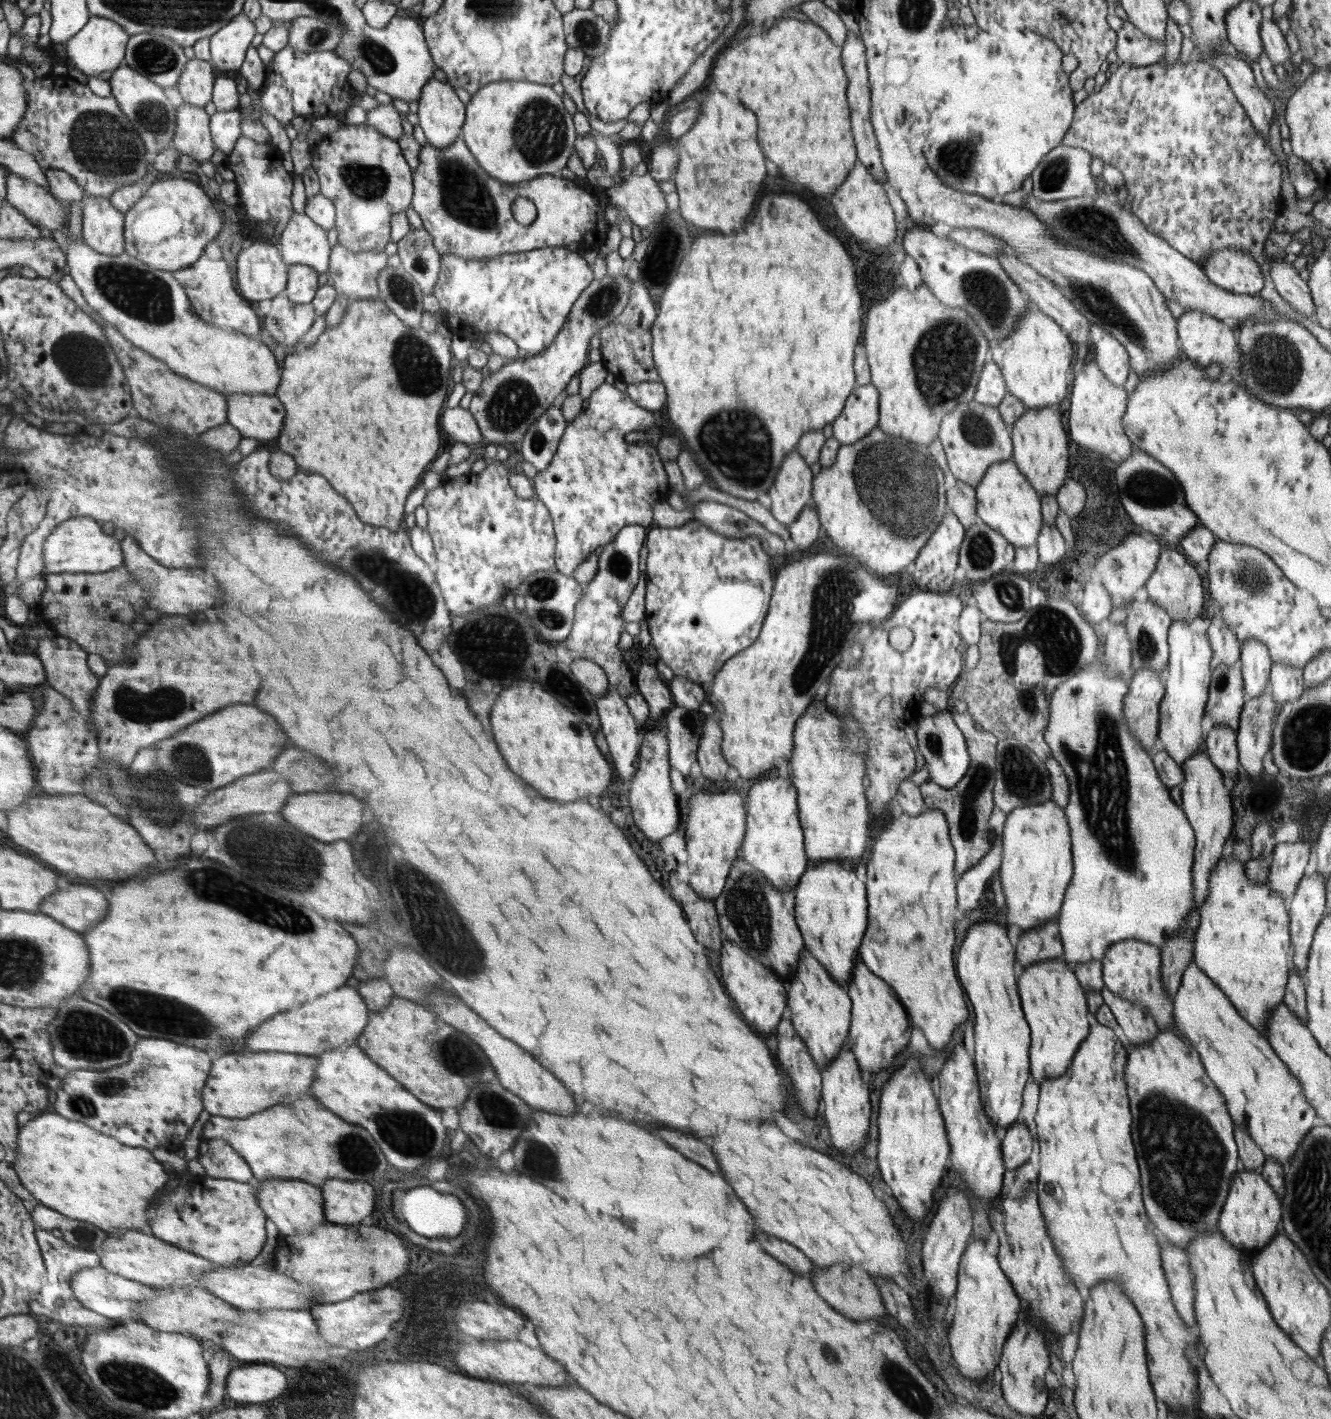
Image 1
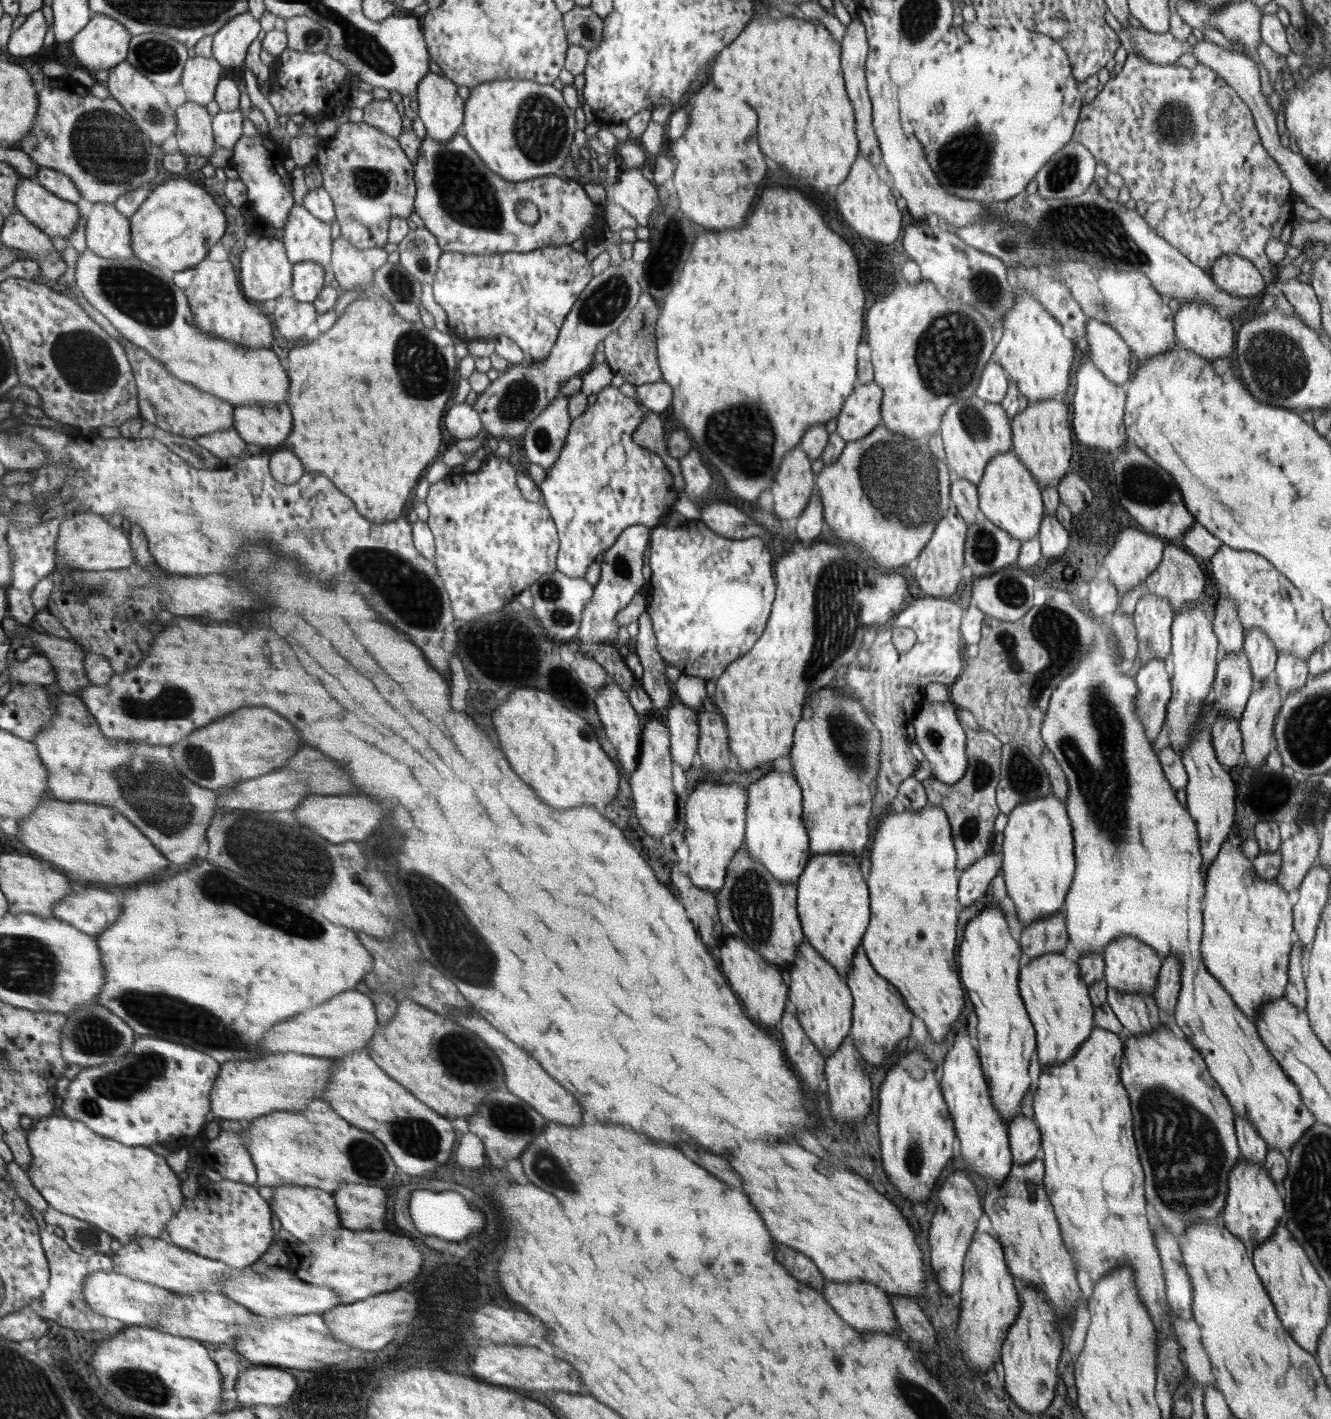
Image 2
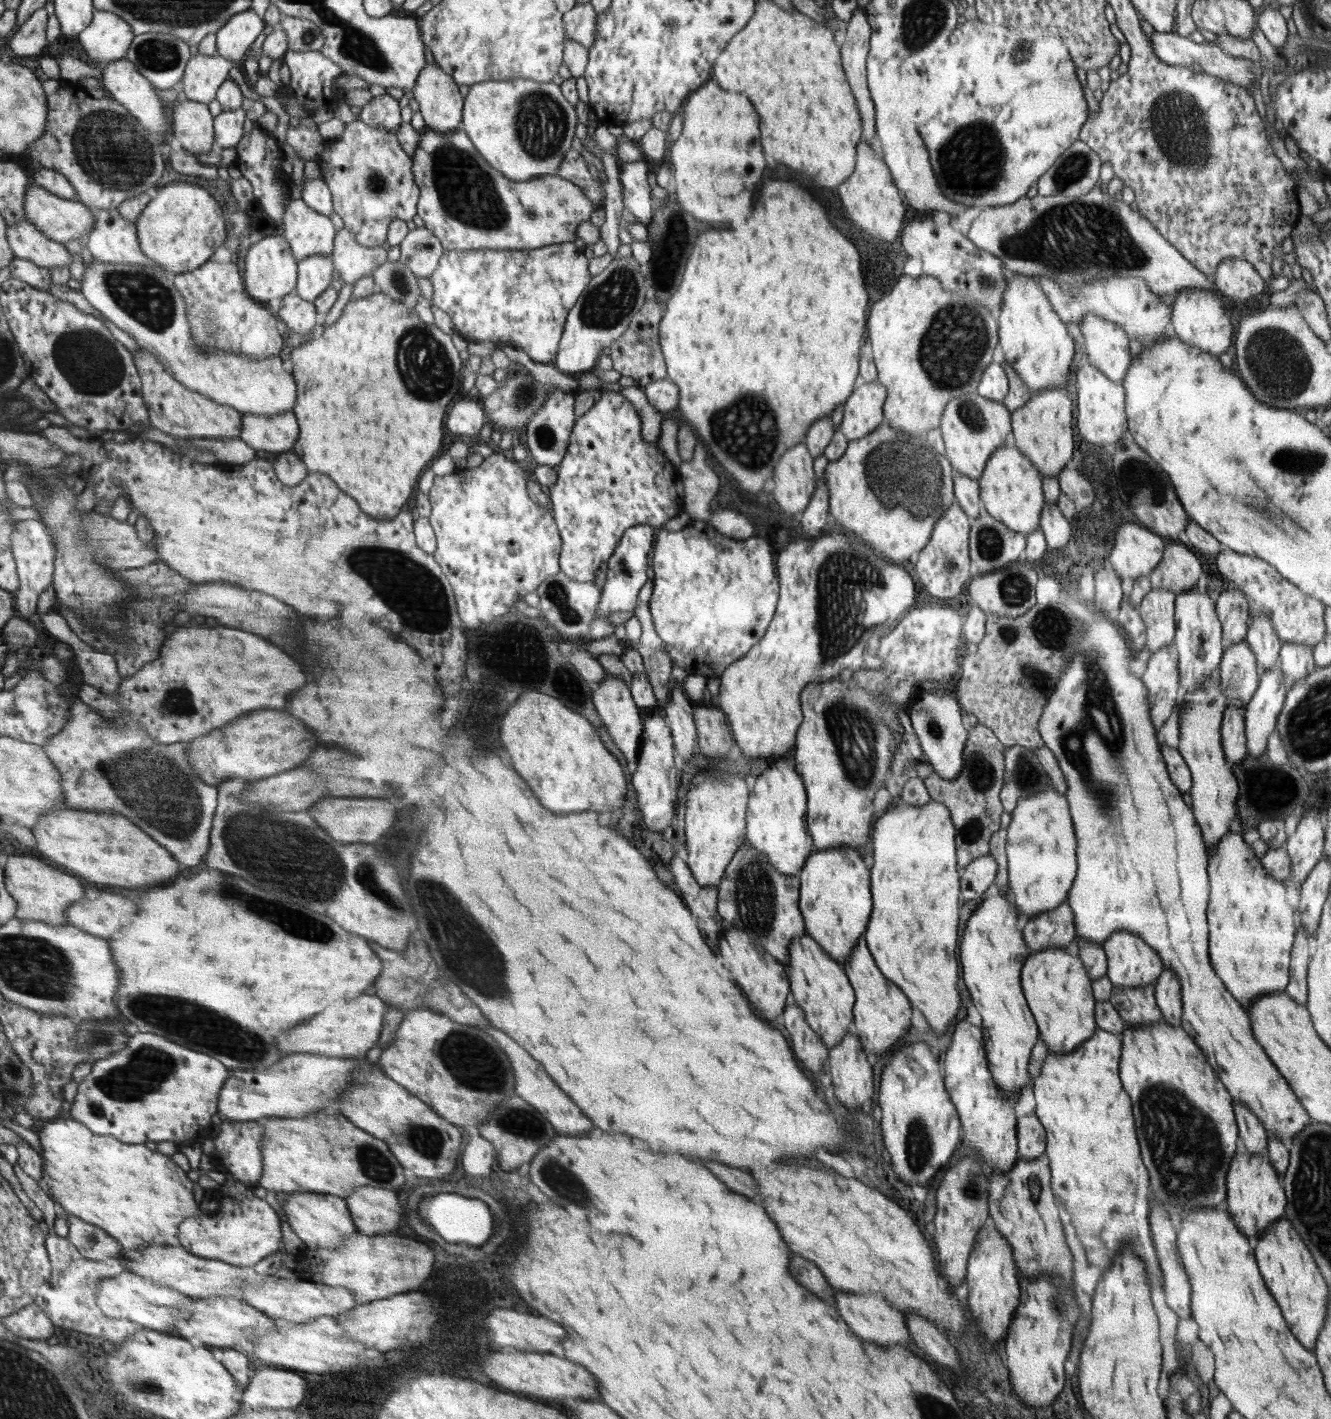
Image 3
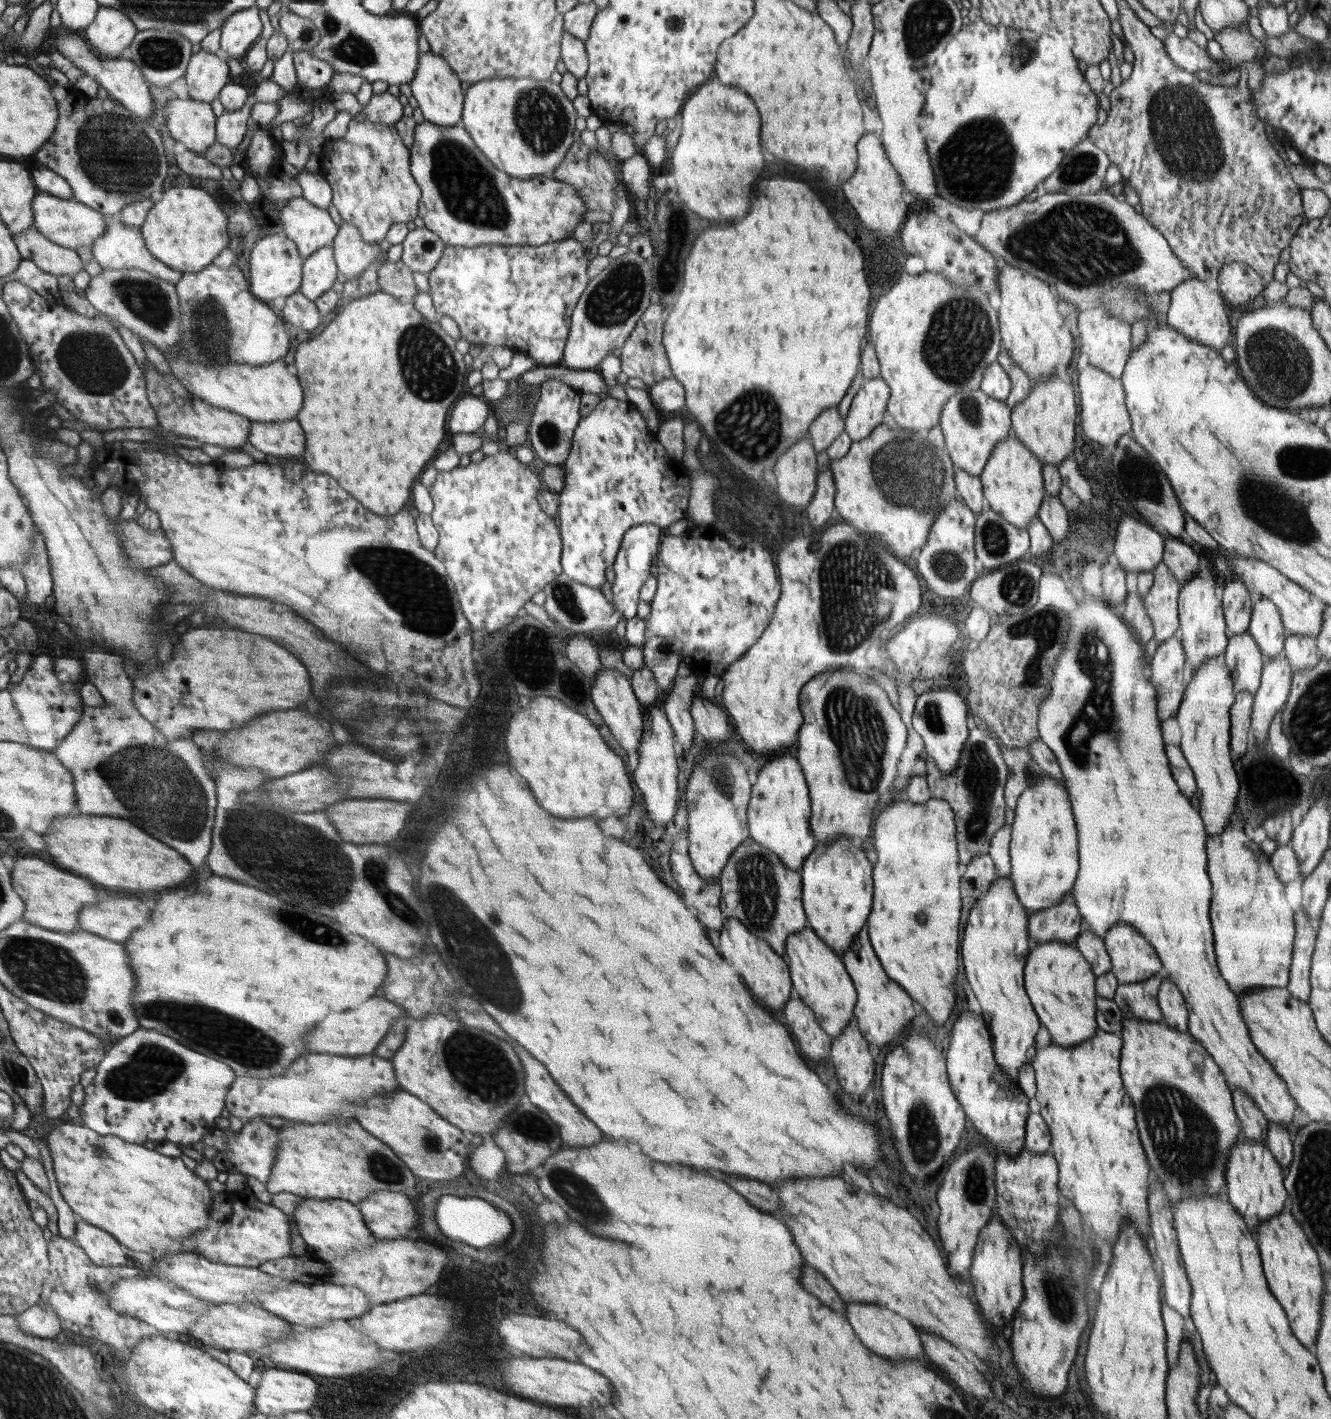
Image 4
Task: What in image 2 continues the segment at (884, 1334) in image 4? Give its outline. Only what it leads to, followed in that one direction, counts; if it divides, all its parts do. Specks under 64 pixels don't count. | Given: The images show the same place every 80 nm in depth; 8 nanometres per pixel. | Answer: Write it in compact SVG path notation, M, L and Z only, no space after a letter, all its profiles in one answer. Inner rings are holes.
M825 1280L824 1296L830 1302L830 1306L838 1312L838 1316L842 1316L842 1320L850 1326L854 1326L856 1330L868 1330L868 1332L884 1332L884 1334L896 1334L896 1315L888 1302L888 1296L876 1288L874 1284L866 1282L860 1284L857 1282L830 1282Z

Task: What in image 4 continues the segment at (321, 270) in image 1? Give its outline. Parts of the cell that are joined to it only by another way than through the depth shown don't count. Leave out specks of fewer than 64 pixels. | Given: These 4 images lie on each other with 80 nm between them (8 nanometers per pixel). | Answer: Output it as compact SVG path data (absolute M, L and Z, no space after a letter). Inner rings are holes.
M302 196L283 203L278 219L284 226L283 233L297 245L302 258L308 258L322 248L330 248L338 232L328 211Z

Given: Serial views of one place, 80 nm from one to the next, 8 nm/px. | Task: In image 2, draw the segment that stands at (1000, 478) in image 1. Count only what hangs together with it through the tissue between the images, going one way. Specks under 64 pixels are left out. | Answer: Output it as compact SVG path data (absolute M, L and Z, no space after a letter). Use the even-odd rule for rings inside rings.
M1013 449L993 456L988 461L985 473L977 486L979 509L992 524L1009 532L1010 536L1021 540L1021 542L1030 540L1039 534L1045 513L1042 488Z

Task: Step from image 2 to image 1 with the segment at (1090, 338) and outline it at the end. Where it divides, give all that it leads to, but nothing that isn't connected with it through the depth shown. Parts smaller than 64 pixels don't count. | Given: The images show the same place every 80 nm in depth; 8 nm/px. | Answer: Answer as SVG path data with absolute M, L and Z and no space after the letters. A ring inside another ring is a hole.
M1091 324L1089 340L1094 346L1093 361L1100 371L1116 386L1124 386L1132 371L1126 347L1097 324Z

